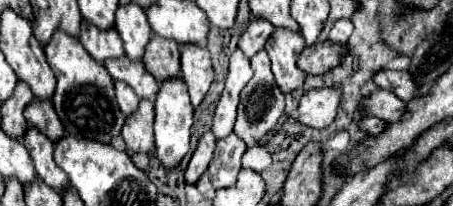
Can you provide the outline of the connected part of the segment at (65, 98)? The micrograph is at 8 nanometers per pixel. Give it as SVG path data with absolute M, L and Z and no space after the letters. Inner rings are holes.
M56 31L52 35L52 39L44 45L44 53L58 79L52 103L66 133L74 137L88 137L102 143L110 143L110 139L120 133L126 115L116 105L114 81L112 77L108 77L104 65L92 61L92 57L78 43L78 39L64 31Z

